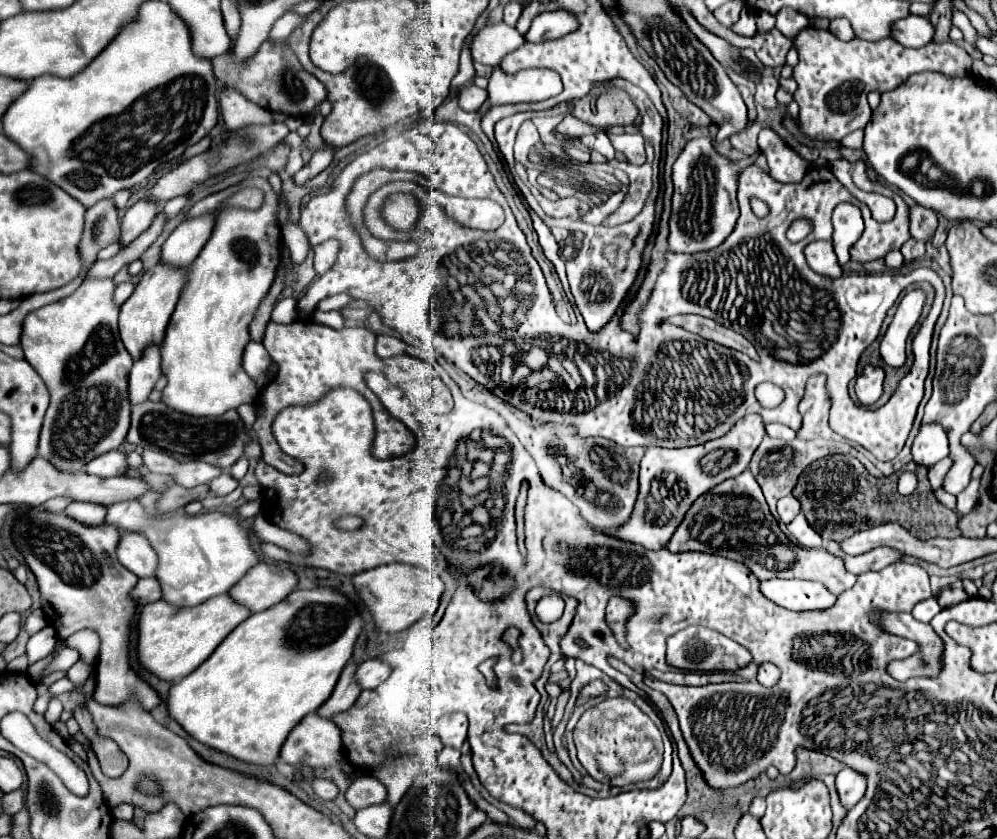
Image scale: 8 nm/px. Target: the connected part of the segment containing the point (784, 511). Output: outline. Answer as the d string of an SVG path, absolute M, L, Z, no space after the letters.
M785 496L785 498L777 500L777 512L779 512L781 520L787 524L799 514L799 502L793 496Z

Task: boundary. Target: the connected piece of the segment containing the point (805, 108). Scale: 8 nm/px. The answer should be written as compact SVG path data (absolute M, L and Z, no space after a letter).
M807 26L793 38L793 46L799 54L799 64L793 68L793 78L797 82L797 92L793 98L801 108L797 122L807 136L819 140L841 140L849 132L865 128L865 124L871 120L867 94L873 90L893 90L917 72L939 72L947 78L969 76L973 66L973 58L967 54L967 50L952 41L932 41L923 48L910 49L903 48L893 38L877 42L853 38L843 42L829 30Z

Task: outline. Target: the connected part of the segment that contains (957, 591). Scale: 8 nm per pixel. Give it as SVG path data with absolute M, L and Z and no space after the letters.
M947 588L937 596L937 602L939 602L941 608L949 608L949 606L955 606L955 604L967 600L967 598L969 596L967 596L967 592L963 588Z

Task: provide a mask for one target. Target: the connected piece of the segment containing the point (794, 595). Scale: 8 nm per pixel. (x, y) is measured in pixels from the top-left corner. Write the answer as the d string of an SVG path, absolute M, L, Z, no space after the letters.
M765 580L761 594L787 610L821 610L833 606L835 600L823 584L805 580Z

